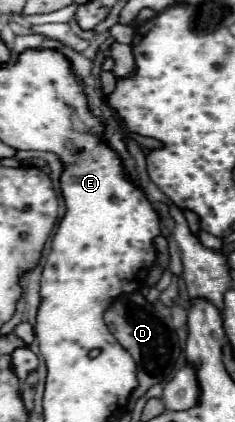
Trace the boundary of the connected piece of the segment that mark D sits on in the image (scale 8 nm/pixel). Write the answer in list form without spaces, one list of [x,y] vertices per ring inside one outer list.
[[[140,292],[122,294],[120,298],[116,298],[112,308],[106,310],[104,320],[110,328],[110,332],[114,334],[114,338],[130,352],[130,356],[134,358],[134,362],[138,366],[138,386],[132,392],[136,398],[144,396],[152,384],[158,384],[172,374],[172,366],[174,366],[172,334],[170,334],[166,322],[162,318],[158,318],[154,306]]]

